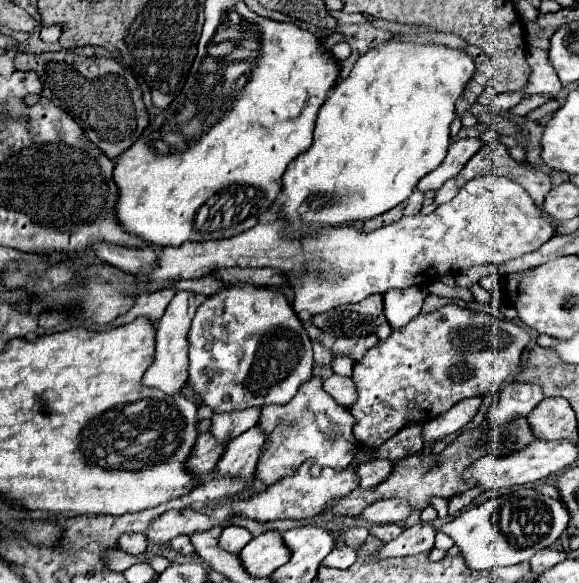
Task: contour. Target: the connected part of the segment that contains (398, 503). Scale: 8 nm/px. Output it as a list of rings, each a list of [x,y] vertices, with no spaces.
[[[389,498],[371,504],[371,508],[365,508],[361,512],[361,518],[375,524],[401,524],[405,518],[411,516],[411,512],[413,508],[405,500]]]

